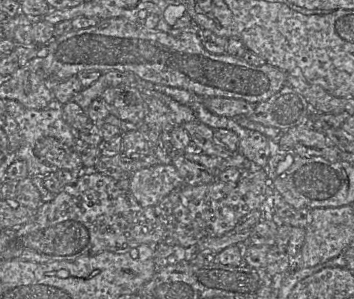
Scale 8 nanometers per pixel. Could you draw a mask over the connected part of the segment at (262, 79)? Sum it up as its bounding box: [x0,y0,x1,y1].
[44,18,287,105]

